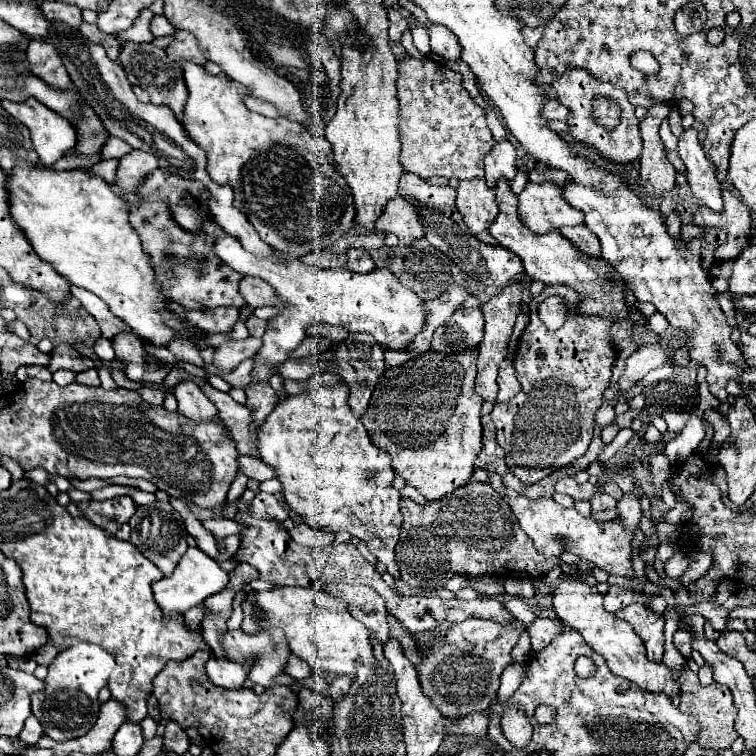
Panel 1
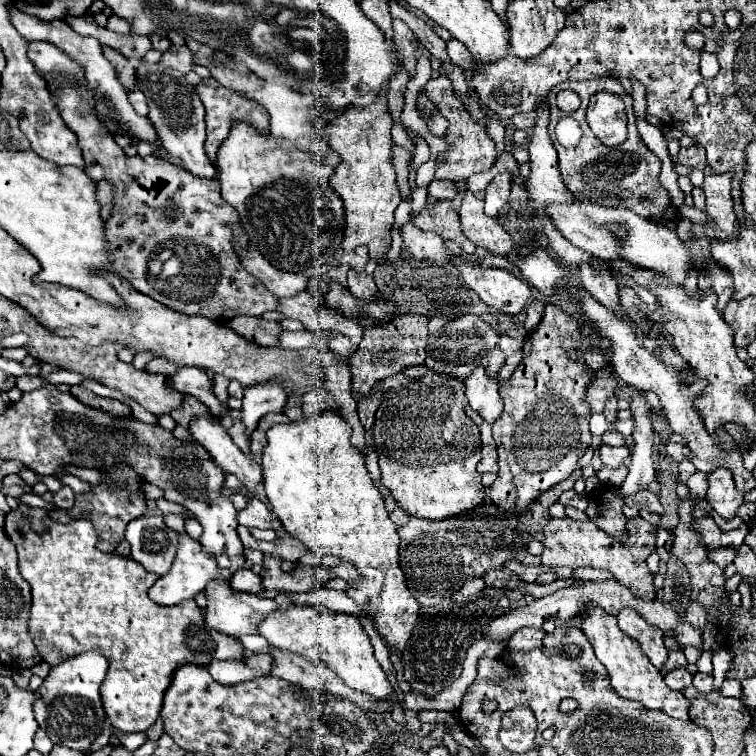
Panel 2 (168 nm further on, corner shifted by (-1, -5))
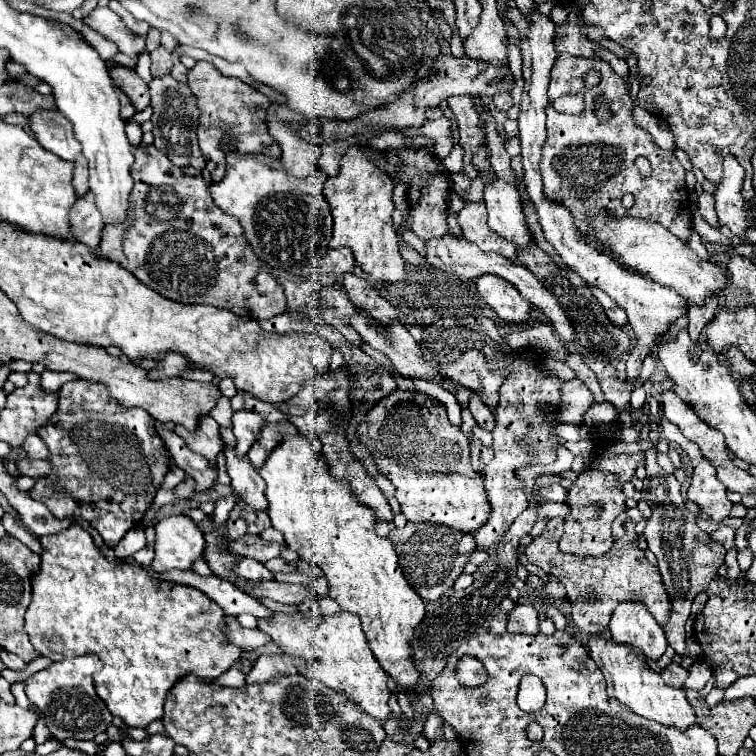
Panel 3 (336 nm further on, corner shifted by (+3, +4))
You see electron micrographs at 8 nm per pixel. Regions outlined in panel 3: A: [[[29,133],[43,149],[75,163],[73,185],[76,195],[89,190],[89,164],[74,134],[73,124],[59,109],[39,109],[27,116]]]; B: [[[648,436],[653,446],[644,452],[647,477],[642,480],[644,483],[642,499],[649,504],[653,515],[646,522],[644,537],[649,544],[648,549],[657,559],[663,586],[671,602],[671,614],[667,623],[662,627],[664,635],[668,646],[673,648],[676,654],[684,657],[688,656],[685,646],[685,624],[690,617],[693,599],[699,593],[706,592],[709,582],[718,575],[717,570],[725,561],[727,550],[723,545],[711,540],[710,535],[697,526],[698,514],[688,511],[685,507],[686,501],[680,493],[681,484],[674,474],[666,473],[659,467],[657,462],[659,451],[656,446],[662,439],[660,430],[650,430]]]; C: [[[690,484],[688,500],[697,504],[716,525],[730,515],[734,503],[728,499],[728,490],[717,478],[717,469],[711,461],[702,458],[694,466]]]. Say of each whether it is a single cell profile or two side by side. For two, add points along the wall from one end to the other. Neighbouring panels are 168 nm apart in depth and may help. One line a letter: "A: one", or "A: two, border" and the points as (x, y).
A: one
B: one
C: one

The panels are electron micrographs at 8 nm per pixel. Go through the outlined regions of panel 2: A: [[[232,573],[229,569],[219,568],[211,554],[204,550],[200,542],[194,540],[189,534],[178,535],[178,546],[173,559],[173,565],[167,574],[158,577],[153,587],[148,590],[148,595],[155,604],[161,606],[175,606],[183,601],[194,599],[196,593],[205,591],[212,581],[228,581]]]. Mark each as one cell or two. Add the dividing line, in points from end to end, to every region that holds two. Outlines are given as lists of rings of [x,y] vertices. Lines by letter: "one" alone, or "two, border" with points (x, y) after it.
A: one

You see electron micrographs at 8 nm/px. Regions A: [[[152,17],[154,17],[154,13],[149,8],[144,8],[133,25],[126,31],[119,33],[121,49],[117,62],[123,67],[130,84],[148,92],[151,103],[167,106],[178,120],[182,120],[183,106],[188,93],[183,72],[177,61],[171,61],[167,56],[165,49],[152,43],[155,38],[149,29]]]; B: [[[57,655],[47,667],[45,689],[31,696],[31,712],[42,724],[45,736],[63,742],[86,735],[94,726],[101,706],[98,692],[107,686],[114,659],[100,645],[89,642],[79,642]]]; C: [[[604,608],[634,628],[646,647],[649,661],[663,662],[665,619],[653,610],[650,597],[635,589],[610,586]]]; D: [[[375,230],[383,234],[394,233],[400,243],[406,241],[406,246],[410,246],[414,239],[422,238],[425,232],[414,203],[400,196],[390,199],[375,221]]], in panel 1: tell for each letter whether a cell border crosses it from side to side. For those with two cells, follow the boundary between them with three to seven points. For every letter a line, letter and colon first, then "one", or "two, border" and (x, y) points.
A: two, border (120, 41), (122, 39), (133, 42), (151, 42)
B: one
C: two, border (651, 606), (638, 601), (632, 601), (614, 612)
D: one

